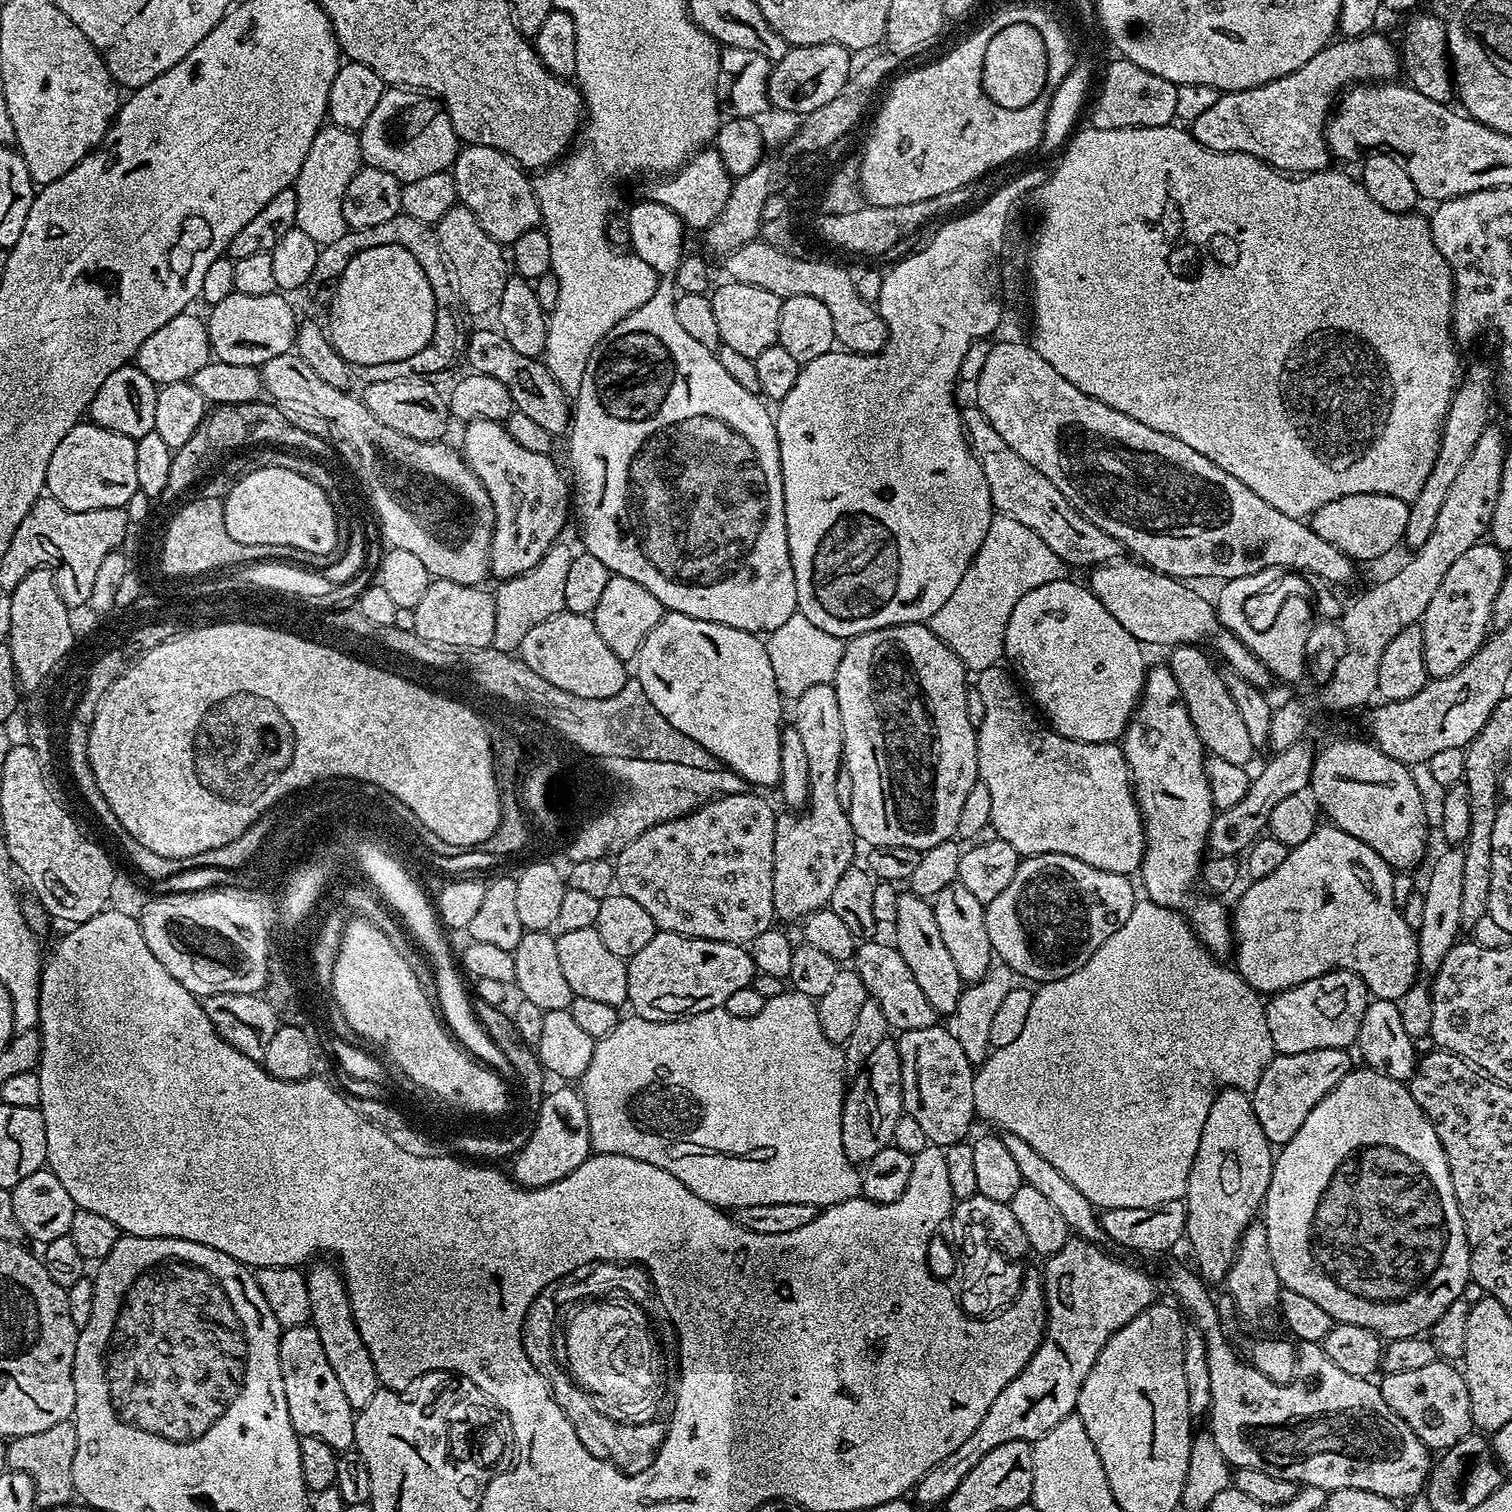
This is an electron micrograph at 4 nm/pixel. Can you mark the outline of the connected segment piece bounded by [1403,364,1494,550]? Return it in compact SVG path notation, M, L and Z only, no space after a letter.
M1472 364L1468 368L1468 373L1464 376L1464 381L1455 385L1452 394L1452 404L1448 408L1448 416L1444 420L1444 426L1440 433L1440 452L1436 456L1434 466L1422 486L1422 490L1410 501L1408 506L1408 517L1406 518L1406 530L1404 531L1403 543L1409 544L1412 550L1417 550L1423 546L1430 532L1437 521L1438 512L1442 504L1446 501L1447 492L1458 477L1458 472L1462 466L1466 465L1466 460L1470 456L1474 446L1478 443L1485 427L1490 423L1488 411L1494 404L1494 376L1487 372L1480 364Z

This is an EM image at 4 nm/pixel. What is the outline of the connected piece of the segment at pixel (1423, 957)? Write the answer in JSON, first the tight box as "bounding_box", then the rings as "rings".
{"bounding_box":[1416,846,1464,974],"rings":[[[1452,846],[1432,864],[1428,872],[1428,881],[1422,884],[1422,926],[1416,932],[1418,954],[1420,955],[1420,972],[1435,974],[1438,966],[1442,966],[1442,958],[1461,939],[1462,929],[1462,877],[1464,871],[1463,847]]]}

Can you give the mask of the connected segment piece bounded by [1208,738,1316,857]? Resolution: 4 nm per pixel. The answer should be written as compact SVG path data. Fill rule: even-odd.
M1303 738L1275 753L1271 757L1273 760L1257 776L1255 773L1246 790L1246 798L1242 798L1238 806L1230 806L1230 810L1217 811L1208 835L1208 848L1215 855L1239 857L1247 853L1267 829L1268 819L1270 813L1274 811L1274 806L1278 806L1278 802L1283 802L1286 798L1301 795L1311 785L1316 752L1307 742L1308 740Z

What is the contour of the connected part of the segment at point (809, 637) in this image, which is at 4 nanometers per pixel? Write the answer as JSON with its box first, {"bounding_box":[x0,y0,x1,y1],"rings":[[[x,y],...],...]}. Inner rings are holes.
{"bounding_box":[766,614,845,698],"rings":[[[797,614],[786,618],[786,622],[773,630],[766,640],[774,664],[774,682],[781,697],[795,698],[810,686],[832,684],[836,678],[838,662],[842,662],[844,646],[845,641],[841,637],[826,634],[826,630],[818,630],[818,626],[814,626],[814,622],[804,616]]]}

